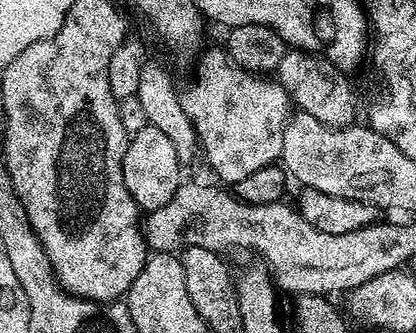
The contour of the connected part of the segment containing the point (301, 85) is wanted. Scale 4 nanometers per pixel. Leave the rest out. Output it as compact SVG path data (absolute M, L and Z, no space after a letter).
M290 49L279 60L279 68L275 71L276 81L289 93L292 105L300 113L315 116L323 124L336 130L344 126L352 126L358 121L357 98L353 95L353 86L346 75L335 63L317 52Z

